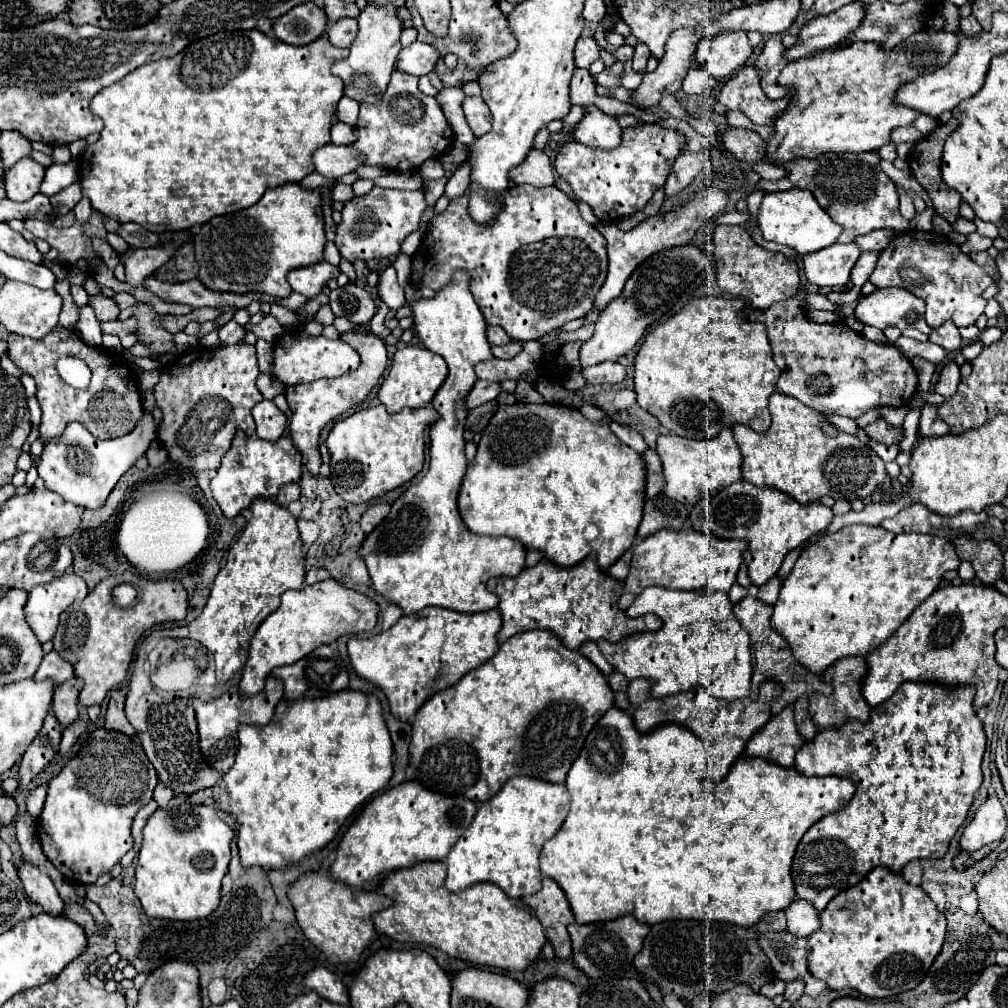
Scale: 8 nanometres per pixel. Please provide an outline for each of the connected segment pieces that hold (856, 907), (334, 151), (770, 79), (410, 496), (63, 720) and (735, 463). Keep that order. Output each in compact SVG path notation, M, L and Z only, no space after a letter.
M877 867L851 889L831 899L819 915L821 927L809 937L809 973L827 983L831 989L851 987L867 997L885 999L909 991L925 979L931 963L939 955L945 941L945 915L929 899L929 895L903 879L901 873Z
M329 143L315 151L313 163L315 163L315 171L321 173L323 177L339 179L339 177L355 171L357 167L365 165L365 155L361 155L357 149L353 149L349 145Z
M773 35L765 43L765 47L763 47L761 55L757 57L755 65L757 65L759 73L761 73L761 87L763 87L765 95L769 99L785 97L787 89L777 83L777 77L783 71L783 67L787 65L787 59L785 59L785 45L777 35Z
M457 271L455 279L451 285L445 289L437 291L433 299L423 299L415 309L413 309L413 321L415 321L415 331L421 337L423 345L441 355L447 361L449 375L441 389L435 393L431 405L437 409L439 419L433 421L431 425L431 463L427 475L417 483L411 485L393 505L391 513L383 519L383 523L377 525L373 533L367 535L363 547L361 547L361 557L367 563L373 589L381 595L385 595L391 603L399 605L405 615L417 613L425 607L445 607L461 613L479 613L487 609L497 607L497 595L493 595L487 589L487 581L497 575L509 575L515 577L519 571L525 567L525 555L527 549L523 547L521 541L511 539L511 537L481 537L471 533L457 509L457 495L461 481L465 477L467 469L467 459L465 459L465 419L467 419L467 409L465 409L465 395L473 389L473 383L477 381L477 375L473 367L479 361L491 359L491 345L487 341L485 329L487 323L469 291L469 275L465 271Z
M73 677L61 685L55 687L55 693L53 693L53 715L59 719L59 723L63 727L71 725L77 715L79 715L79 709L77 709L77 695L81 691L83 683L81 679Z
M725 427L717 437L707 441L689 441L677 435L661 435L657 439L657 451L663 461L665 475L665 495L693 506L701 498L723 487L729 487L737 479L741 479L741 451L735 447L731 427Z

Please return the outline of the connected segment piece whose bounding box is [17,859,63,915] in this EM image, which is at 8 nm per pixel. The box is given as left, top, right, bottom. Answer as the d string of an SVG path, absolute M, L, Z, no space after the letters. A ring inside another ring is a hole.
M25 859L17 867L17 873L19 873L19 879L23 881L27 897L33 903L41 905L43 911L47 911L51 915L59 915L63 911L63 901L61 901L55 885L47 873L39 871L35 865L31 865Z

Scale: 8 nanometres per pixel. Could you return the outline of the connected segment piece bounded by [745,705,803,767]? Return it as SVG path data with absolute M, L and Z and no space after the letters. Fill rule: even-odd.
M787 705L781 713L773 715L753 739L749 739L745 755L749 757L763 757L783 767L793 767L795 753L803 745L801 735L795 727L793 705Z

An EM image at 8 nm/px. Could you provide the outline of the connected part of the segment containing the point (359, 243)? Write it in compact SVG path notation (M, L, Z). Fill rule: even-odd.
M373 187L369 195L355 197L349 203L345 203L343 209L343 221L337 225L337 239L335 245L339 253L355 263L357 259L375 259L385 255L397 255L403 239L411 235L415 229L419 229L421 213L425 211L425 193L423 191L397 191L397 189L381 189ZM371 217L371 229L369 227Z

